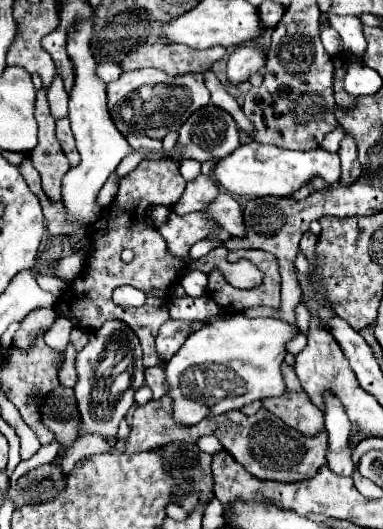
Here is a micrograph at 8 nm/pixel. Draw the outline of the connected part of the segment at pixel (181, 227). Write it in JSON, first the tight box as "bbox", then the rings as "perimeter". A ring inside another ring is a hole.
{"bbox":[158,212,216,258],"perimeter":[[[174,212],[158,232],[164,236],[168,244],[168,254],[174,258],[186,258],[192,244],[206,238],[208,230],[216,226],[216,222],[204,218],[200,212],[192,212],[186,216],[176,216]]]}

